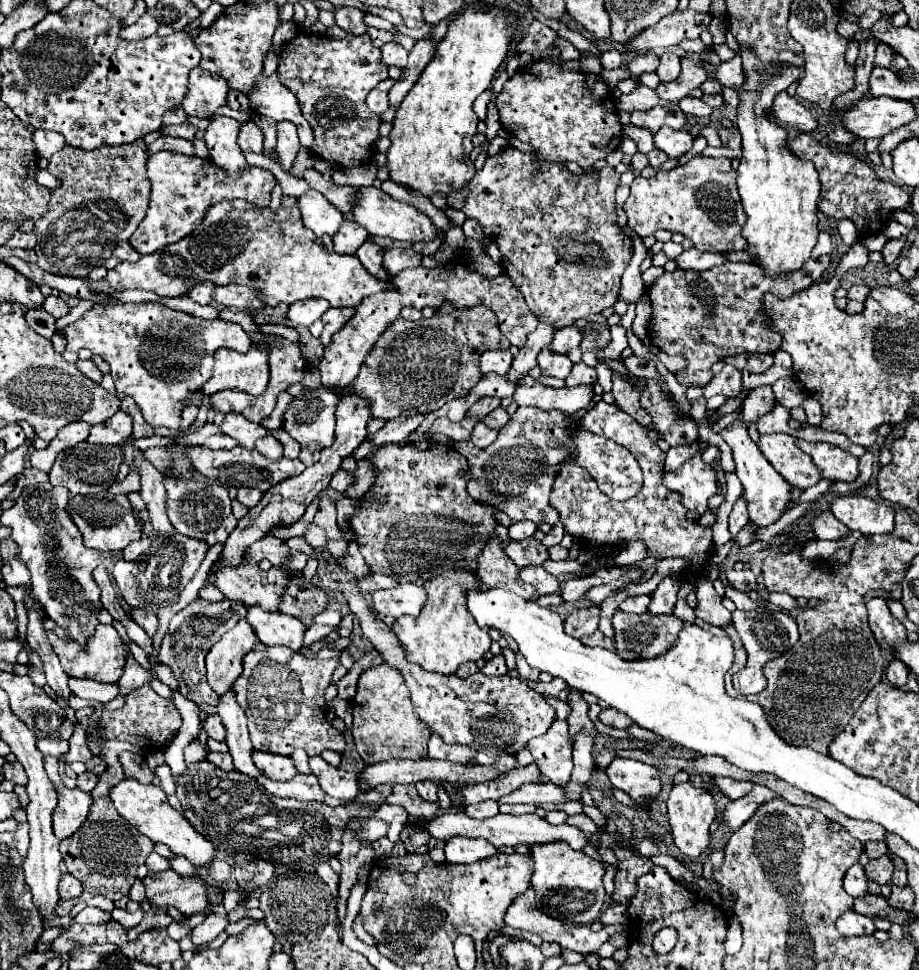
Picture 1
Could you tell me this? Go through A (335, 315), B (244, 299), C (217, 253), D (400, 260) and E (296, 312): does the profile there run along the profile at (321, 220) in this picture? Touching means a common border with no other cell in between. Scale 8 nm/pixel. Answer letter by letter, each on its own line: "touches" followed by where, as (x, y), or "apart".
A: apart
B: apart
C: touches (306, 226)
D: apart
E: apart

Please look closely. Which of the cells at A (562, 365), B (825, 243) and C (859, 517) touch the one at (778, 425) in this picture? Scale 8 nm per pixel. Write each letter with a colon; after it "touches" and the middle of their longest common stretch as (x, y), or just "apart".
A: apart
B: apart
C: apart

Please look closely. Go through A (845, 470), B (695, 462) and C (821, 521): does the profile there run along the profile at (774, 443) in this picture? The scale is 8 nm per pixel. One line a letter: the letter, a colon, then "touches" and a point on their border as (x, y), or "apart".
A: touches (808, 456)
B: apart
C: apart

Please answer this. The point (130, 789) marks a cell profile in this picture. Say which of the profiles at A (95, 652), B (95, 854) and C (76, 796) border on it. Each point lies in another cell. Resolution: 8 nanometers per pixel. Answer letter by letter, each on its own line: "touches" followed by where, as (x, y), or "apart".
A: apart
B: touches (126, 819)
C: apart

